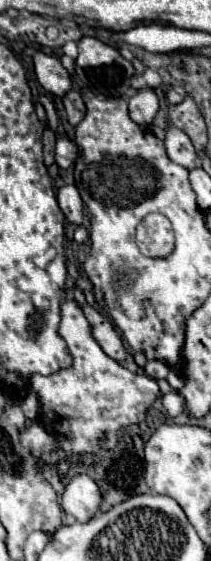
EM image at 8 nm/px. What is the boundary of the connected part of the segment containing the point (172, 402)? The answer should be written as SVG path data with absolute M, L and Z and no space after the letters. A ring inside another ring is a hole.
M168 392L168 394L162 394L162 404L166 408L166 412L176 418L182 410L184 410L184 398L180 392Z

